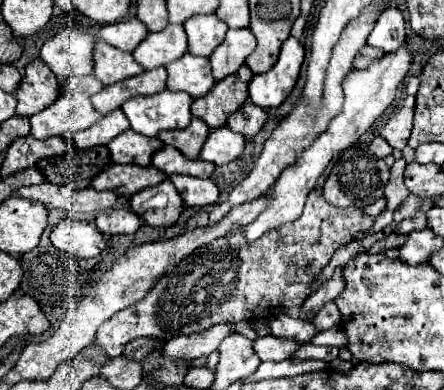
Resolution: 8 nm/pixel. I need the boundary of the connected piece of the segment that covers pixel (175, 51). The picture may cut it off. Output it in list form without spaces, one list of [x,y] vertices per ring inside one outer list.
[[[168,24],[162,32],[150,32],[150,36],[134,52],[134,60],[144,70],[152,70],[178,60],[186,50],[188,42],[184,26]]]

